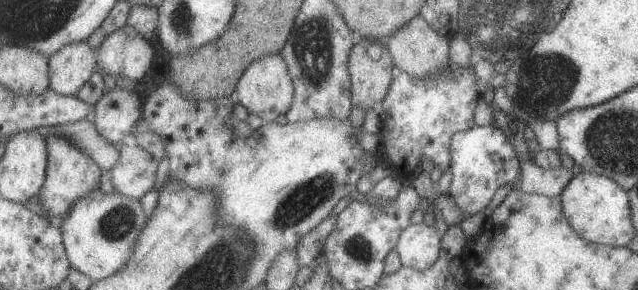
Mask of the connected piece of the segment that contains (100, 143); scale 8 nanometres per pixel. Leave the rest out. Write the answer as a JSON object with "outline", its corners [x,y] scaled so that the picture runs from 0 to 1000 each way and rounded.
{"outline":[[[146,407],[108,424],[107,431],[67,438],[61,452],[66,452],[72,476],[85,466],[85,459],[88,466],[103,466],[122,507],[129,507],[141,541],[147,541],[161,586],[182,583],[188,548],[191,548],[191,510],[182,493],[169,486],[157,459],[157,445],[154,445],[154,431],[150,431]]]}

